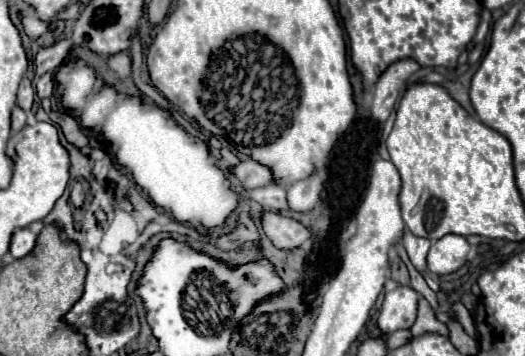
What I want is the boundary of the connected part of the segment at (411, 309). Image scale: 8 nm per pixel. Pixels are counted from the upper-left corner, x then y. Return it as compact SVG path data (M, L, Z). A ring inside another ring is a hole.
M399 286L385 294L377 324L383 330L383 334L391 334L401 328L411 328L415 316L417 316L417 292L411 286Z

